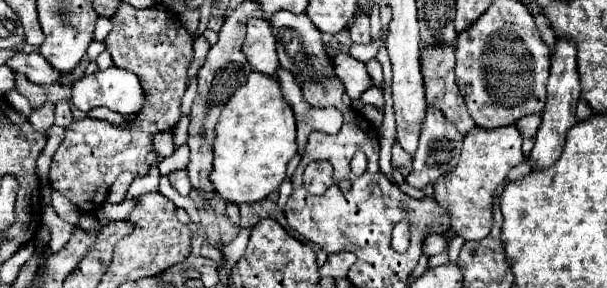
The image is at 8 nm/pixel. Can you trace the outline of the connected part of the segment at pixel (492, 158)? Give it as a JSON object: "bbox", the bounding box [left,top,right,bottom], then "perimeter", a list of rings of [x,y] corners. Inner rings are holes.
{"bbox":[435,127,523,241],"perimeter":[[[473,127],[465,135],[457,167],[435,181],[435,199],[441,207],[447,207],[451,215],[451,231],[455,235],[461,235],[465,241],[481,241],[489,235],[493,227],[493,191],[505,181],[509,169],[523,159],[521,135],[515,127],[499,127],[493,131]]]}

